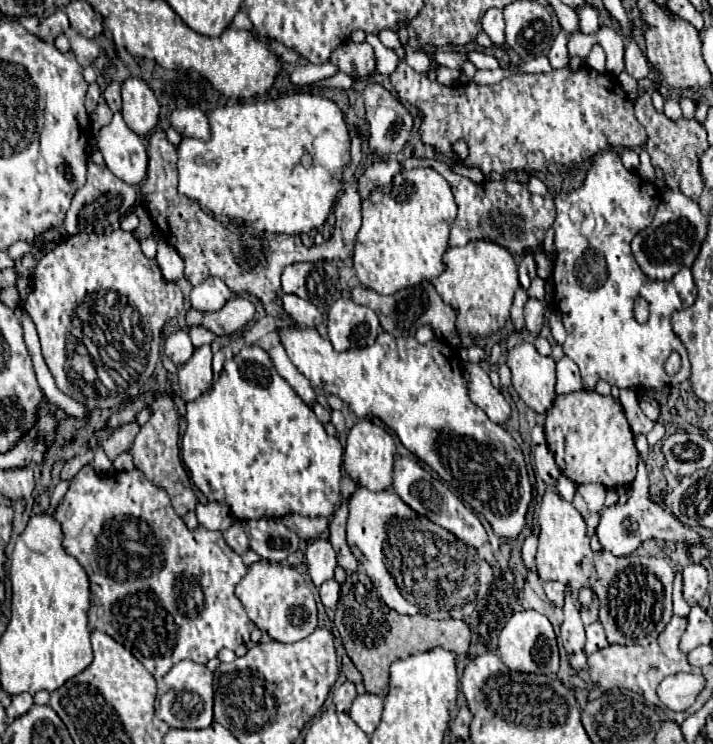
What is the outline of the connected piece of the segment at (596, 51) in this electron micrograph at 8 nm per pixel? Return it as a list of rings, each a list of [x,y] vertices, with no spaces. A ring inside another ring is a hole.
[[[594,46],[590,50],[590,56],[586,58],[586,64],[598,72],[606,72],[606,54],[602,52],[600,46]]]

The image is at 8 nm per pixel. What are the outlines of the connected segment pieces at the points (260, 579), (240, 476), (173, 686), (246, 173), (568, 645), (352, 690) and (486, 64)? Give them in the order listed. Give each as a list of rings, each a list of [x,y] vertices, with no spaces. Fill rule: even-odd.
[[[270,562],[252,564],[248,574],[238,582],[236,596],[246,608],[248,618],[276,642],[298,642],[318,626],[314,594],[294,566],[274,566]]]
[[[246,346],[242,348],[234,358],[226,360],[224,364],[224,370],[218,378],[218,382],[214,384],[214,388],[208,392],[208,394],[202,394],[198,400],[186,404],[186,420],[188,420],[188,428],[186,428],[186,434],[182,438],[182,446],[184,446],[184,464],[188,466],[190,470],[190,476],[192,476],[192,482],[202,490],[202,494],[208,498],[208,500],[214,500],[214,502],[222,502],[226,504],[232,514],[238,518],[238,520],[250,520],[250,518],[282,518],[286,514],[302,514],[302,516],[326,516],[326,518],[332,518],[336,506],[340,504],[340,478],[342,478],[342,446],[338,442],[336,436],[328,436],[324,426],[318,422],[314,410],[296,394],[296,390],[276,372],[270,356],[266,350],[262,350],[260,346]]]
[[[182,660],[158,680],[156,716],[170,728],[208,728],[212,724],[212,698],[212,672],[202,664]]]
[[[304,92],[270,102],[220,106],[208,114],[212,138],[208,142],[184,138],[178,146],[178,192],[198,200],[216,220],[250,224],[262,232],[304,234],[324,226],[342,190],[342,172],[350,164],[350,134],[344,114],[330,98]]]
[[[566,598],[564,602],[564,622],[560,626],[560,634],[562,634],[562,642],[568,654],[576,654],[584,650],[584,642],[586,642],[586,634],[584,634],[584,624],[580,620],[580,610],[576,608],[572,598]]]
[[[344,682],[340,688],[334,690],[334,704],[338,712],[348,712],[356,698],[356,686],[352,682]]]
[[[474,52],[472,54],[472,62],[476,64],[476,68],[488,68],[488,70],[496,70],[498,62],[492,54],[482,54],[482,52]]]

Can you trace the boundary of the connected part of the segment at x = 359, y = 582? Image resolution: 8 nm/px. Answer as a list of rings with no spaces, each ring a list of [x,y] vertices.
[[[364,570],[348,574],[342,584],[340,602],[336,606],[334,626],[338,628],[346,654],[352,658],[356,668],[364,676],[366,692],[386,696],[390,682],[390,664],[418,652],[428,652],[430,648],[446,648],[454,654],[466,654],[470,646],[470,628],[464,620],[432,620],[428,616],[400,616],[388,608],[378,592],[374,590],[370,578]]]

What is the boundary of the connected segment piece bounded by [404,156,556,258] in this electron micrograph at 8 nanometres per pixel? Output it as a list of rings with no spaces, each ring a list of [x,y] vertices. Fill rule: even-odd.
[[[414,156],[404,160],[406,170],[420,168],[422,164],[438,170],[452,186],[458,204],[458,218],[450,232],[450,246],[464,246],[468,240],[488,240],[508,248],[516,258],[522,258],[524,254],[534,254],[536,246],[542,248],[544,234],[556,218],[556,208],[550,198],[530,194],[524,184],[512,180],[498,180],[498,182],[488,180],[476,184],[464,176],[454,174],[454,170],[442,160],[434,160],[434,158],[428,160],[428,158],[414,158]],[[490,216],[492,216],[492,224],[490,224]],[[538,226],[540,226],[540,234],[538,234]]]

